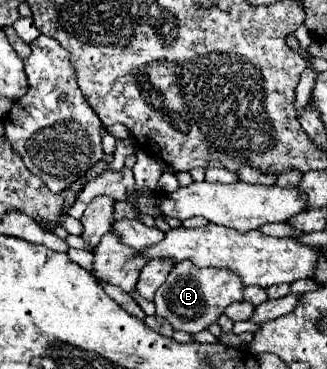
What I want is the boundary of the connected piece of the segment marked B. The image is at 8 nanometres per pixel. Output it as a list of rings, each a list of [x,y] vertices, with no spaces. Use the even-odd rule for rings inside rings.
[[[189,262],[175,264],[167,280],[155,292],[157,316],[167,318],[173,330],[195,334],[217,322],[217,316],[221,316],[229,304],[241,302],[243,288],[241,278],[235,272],[227,272],[227,268],[193,268]]]

